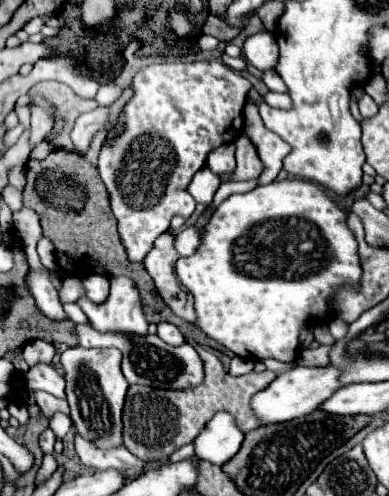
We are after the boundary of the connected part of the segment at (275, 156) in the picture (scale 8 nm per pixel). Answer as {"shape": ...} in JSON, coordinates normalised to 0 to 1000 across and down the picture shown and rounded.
{"shape":[[[638,208],[627,216],[627,272],[653,288],[658,304],[663,304],[663,317],[674,321],[679,329],[679,341],[663,357],[663,373],[689,373],[699,369],[715,349],[725,345],[725,321],[740,313],[746,304],[746,292],[730,288],[715,272],[694,268],[668,232],[663,232],[663,212],[653,208]]]}

